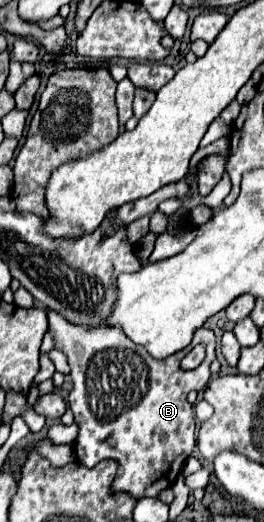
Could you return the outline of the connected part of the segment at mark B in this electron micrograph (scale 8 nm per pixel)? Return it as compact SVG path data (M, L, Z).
M47 310L47 318L55 348L65 352L71 368L73 390L69 394L69 406L79 424L79 436L75 440L77 460L93 468L99 460L113 458L119 462L115 490L127 490L137 500L157 498L162 490L172 486L183 463L192 455L197 424L187 394L195 390L195 386L209 382L209 366L215 360L217 346L213 330L197 328L191 348L203 342L207 356L199 368L183 370L181 358L189 348L165 360L153 360L153 356L139 344L133 344L121 328L73 326L51 310Z

